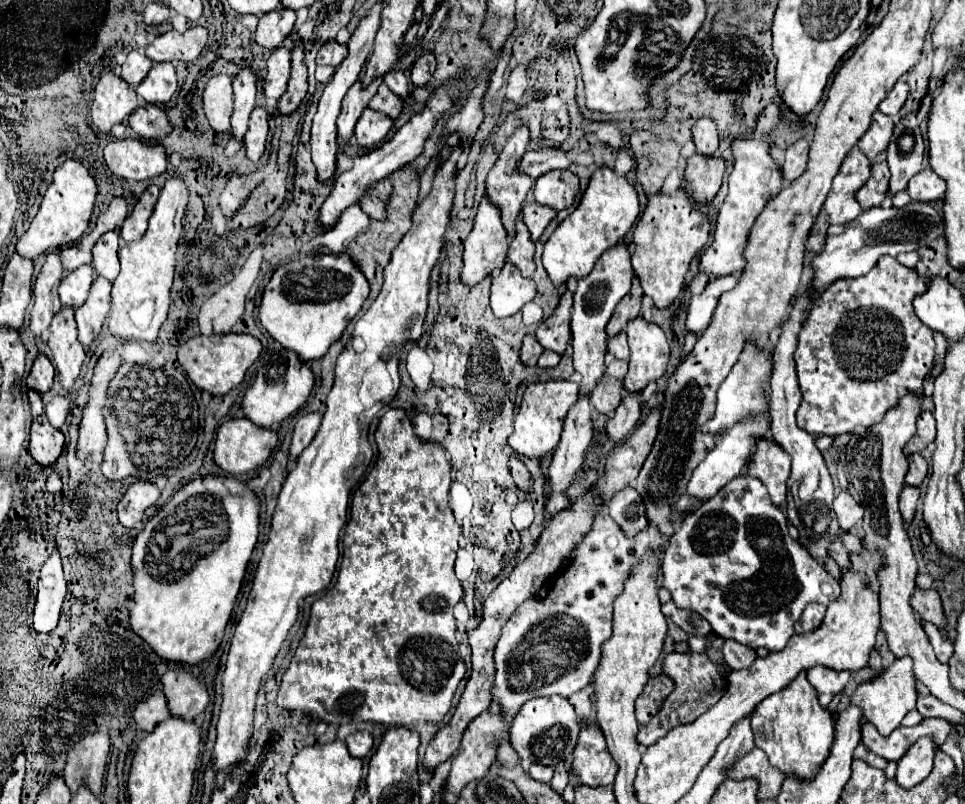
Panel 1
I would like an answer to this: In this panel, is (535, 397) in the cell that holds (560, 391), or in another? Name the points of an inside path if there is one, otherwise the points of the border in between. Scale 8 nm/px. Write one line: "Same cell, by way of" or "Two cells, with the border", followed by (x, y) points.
Same cell, by way of (546, 395)

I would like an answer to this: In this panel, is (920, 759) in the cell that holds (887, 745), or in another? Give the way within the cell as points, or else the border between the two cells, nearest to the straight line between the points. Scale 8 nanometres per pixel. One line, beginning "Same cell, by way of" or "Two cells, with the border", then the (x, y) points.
Two cells, with the border (898, 761), (906, 755), (912, 744), (915, 744), (921, 737), (932, 735)

